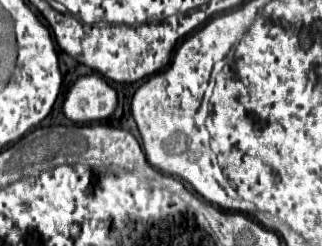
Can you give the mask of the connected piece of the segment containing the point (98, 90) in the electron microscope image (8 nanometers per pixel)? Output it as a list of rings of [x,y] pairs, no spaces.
[[[98,74],[80,76],[64,96],[62,112],[68,120],[86,124],[108,118],[116,108],[116,92]]]

